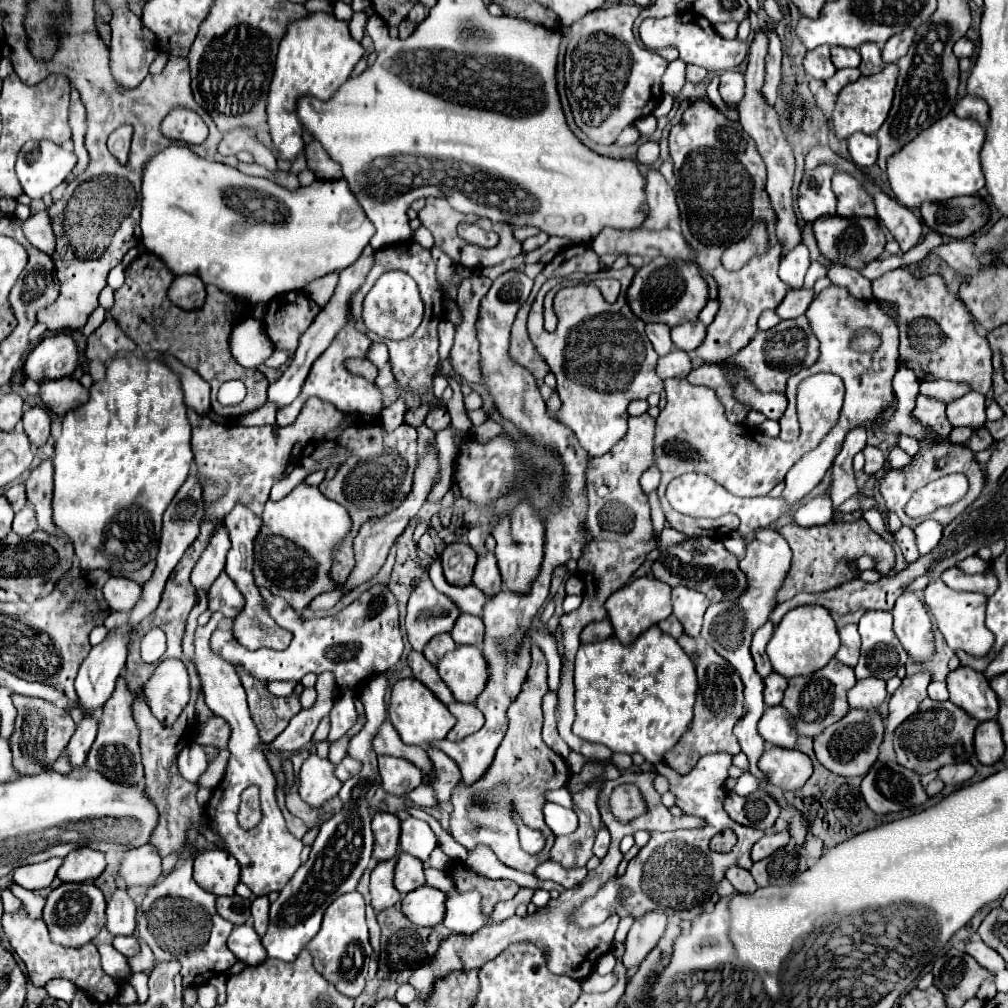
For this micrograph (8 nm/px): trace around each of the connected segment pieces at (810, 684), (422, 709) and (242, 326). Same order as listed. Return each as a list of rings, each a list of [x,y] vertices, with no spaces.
[[[831,659],[829,665],[825,665],[821,671],[815,671],[807,677],[793,677],[789,679],[789,687],[783,697],[783,707],[793,715],[795,729],[799,735],[817,737],[823,729],[837,723],[841,717],[847,715],[847,691],[855,685],[855,673],[847,665],[841,665],[837,659]]]
[[[415,677],[401,679],[393,685],[391,699],[389,699],[389,719],[397,729],[401,741],[405,741],[407,745],[419,745],[419,747],[427,747],[431,741],[445,739],[455,725],[455,717],[449,713],[449,709],[435,697],[431,689],[427,689]]]
[[[253,317],[243,319],[233,327],[229,347],[237,363],[245,367],[257,367],[273,353],[273,343],[265,333],[263,323]]]

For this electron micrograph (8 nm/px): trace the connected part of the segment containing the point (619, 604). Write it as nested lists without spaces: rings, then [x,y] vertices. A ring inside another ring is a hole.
[[[641,577],[641,579],[627,583],[619,591],[615,591],[607,599],[605,609],[607,609],[609,619],[613,623],[615,637],[623,645],[631,645],[643,631],[647,631],[649,627],[657,625],[659,621],[663,621],[671,615],[671,587],[653,579],[653,577]]]

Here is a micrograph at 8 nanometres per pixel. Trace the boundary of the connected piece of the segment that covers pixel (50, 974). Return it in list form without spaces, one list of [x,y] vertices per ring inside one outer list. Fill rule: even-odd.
[[[21,909],[17,913],[5,913],[3,919],[1,919],[1,927],[3,927],[3,931],[5,931],[7,939],[9,939],[9,945],[13,947],[13,951],[25,963],[29,981],[35,987],[43,987],[47,981],[51,981],[55,977],[63,977],[63,979],[73,981],[79,989],[83,989],[99,1005],[111,1003],[117,997],[119,985],[117,985],[117,981],[113,981],[113,977],[103,973],[101,963],[99,963],[99,951],[97,951],[97,947],[93,943],[87,943],[87,945],[77,947],[77,949],[55,945],[49,939],[47,925],[41,919],[37,919],[37,921],[29,919],[25,909]]]

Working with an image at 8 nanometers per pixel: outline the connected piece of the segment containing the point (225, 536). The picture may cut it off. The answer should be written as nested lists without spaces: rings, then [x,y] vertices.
[[[225,523],[215,525],[209,545],[205,547],[203,555],[199,557],[199,561],[195,563],[195,567],[191,571],[191,583],[195,585],[195,589],[209,591],[211,583],[217,579],[217,575],[225,567],[225,555],[229,551],[229,547],[231,547],[231,541],[229,541],[229,533],[227,533]]]

